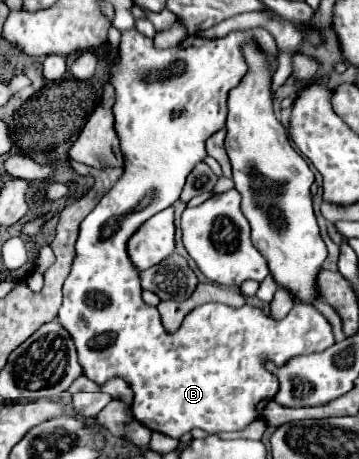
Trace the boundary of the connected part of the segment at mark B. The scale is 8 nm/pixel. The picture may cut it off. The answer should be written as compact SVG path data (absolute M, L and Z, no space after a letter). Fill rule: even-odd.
M137 29L123 33L119 59L111 67L111 85L117 93L113 113L115 131L121 139L121 151L125 157L125 171L121 179L111 187L111 191L101 197L95 209L81 223L81 233L75 245L77 255L73 261L73 269L63 285L63 305L57 315L59 323L73 335L83 373L99 385L113 377L125 379L135 393L133 415L151 431L175 439L195 427L207 433L239 431L247 427L253 419L261 415L263 407L275 397L279 389L277 375L269 373L263 367L263 359L271 359L277 367L283 367L295 355L319 353L335 345L329 321L315 307L303 303L295 303L289 315L281 321L273 321L267 313L251 305L233 309L221 303L207 303L193 309L185 317L181 331L169 335L161 325L159 311L141 299L143 289L139 269L133 267L127 253L127 241L131 239L131 235L147 219L171 207L179 199L191 167L207 157L205 141L217 129L225 127L227 93L241 81L247 71L247 63L239 49L239 45L247 39L257 41L257 45L261 45L261 51L265 51L269 61L273 63L273 69L277 69L277 45L265 29L233 31L223 39L205 39L201 35L191 35L175 49L157 49L153 45L153 39L145 37ZM165 59L177 59L183 73L167 77L165 81L147 83L145 77L149 75L149 71L159 69Z

